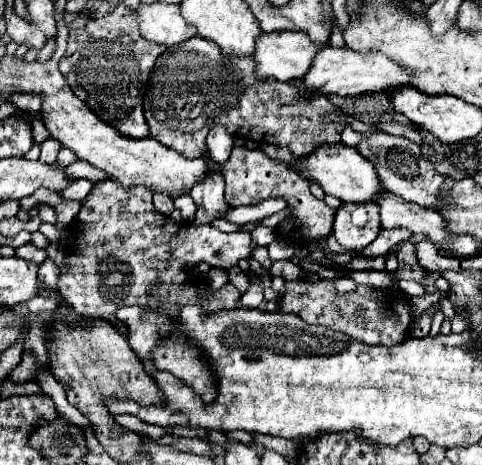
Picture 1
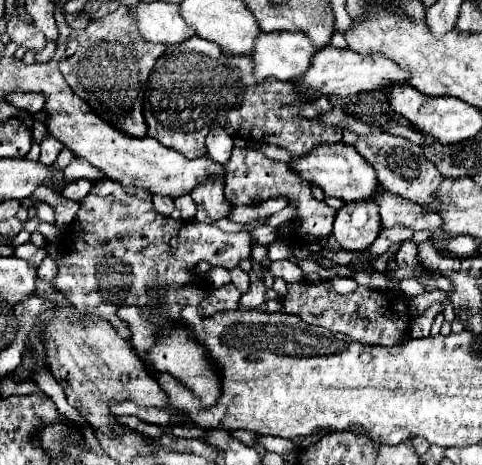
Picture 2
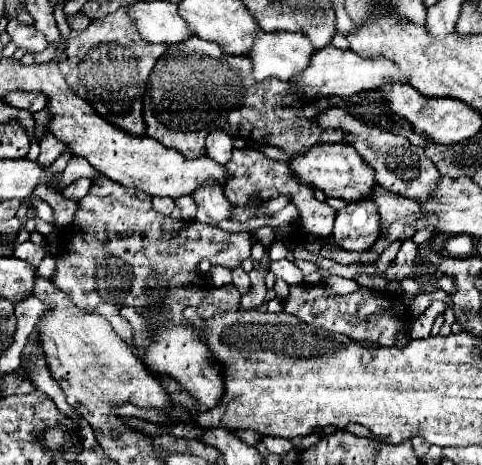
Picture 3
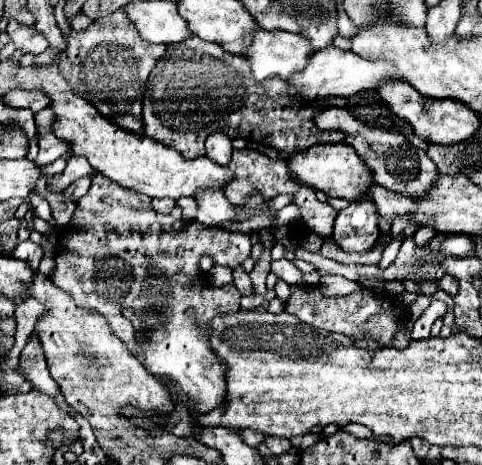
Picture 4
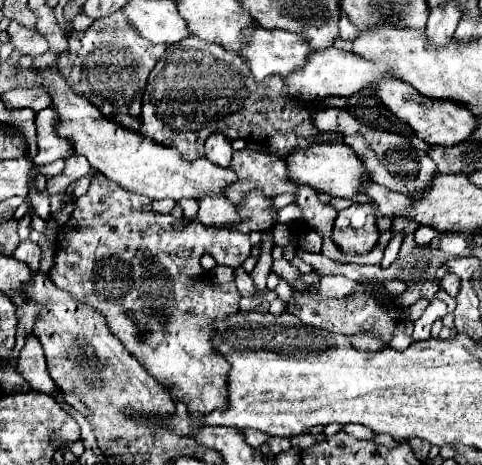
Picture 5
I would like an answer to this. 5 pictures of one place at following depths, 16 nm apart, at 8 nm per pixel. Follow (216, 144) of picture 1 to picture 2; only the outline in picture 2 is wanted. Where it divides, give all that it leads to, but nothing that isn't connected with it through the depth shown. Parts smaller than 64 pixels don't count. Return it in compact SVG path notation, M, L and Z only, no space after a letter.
M214 128L206 138L208 158L216 160L218 164L226 164L230 160L232 148L234 148L232 136L228 132L224 132L224 128Z

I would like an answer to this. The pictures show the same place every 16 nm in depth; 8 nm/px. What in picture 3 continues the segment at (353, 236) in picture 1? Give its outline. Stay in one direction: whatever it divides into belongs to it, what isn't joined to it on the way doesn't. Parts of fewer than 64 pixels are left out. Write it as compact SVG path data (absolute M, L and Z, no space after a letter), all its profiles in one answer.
M370 200L350 202L334 222L332 238L346 252L366 252L380 236L380 216Z

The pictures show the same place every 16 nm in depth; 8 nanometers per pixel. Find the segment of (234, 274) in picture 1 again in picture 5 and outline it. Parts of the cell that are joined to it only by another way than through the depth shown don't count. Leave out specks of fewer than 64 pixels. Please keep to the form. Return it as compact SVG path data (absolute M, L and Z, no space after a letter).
M242 266L236 268L236 280L234 282L236 282L236 286L238 286L238 290L240 290L242 296L256 296L258 294L258 290L256 290L250 274Z

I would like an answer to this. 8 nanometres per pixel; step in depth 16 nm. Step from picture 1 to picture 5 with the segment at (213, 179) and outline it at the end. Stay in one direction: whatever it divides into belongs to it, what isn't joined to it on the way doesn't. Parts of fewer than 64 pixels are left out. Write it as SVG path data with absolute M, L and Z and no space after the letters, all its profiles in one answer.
M206 196L198 204L200 204L198 220L204 226L228 228L228 226L240 224L240 216L238 216L234 204L228 198L224 198L224 196Z

